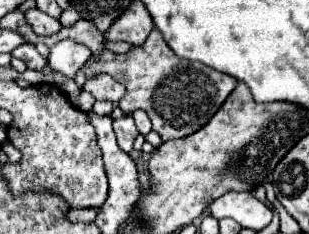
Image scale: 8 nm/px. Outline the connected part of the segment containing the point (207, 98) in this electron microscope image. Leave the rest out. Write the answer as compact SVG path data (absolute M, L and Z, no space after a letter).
M79 19L69 29L63 27L61 33L51 35L49 39L37 37L35 43L45 43L47 47L53 47L61 39L73 39L73 41L89 47L95 57L95 63L87 69L87 77L97 77L101 73L107 73L113 79L125 83L127 93L121 99L119 107L125 113L143 109L153 123L153 131L159 133L163 141L187 137L187 135L195 133L197 129L201 129L217 113L217 109L225 103L225 99L231 95L231 91L237 87L237 79L233 79L225 73L219 73L203 63L177 57L173 53L173 49L165 43L161 31L157 31L157 29L151 31L151 35L147 37L147 41L141 47L133 47L131 51L127 51L123 55L111 53L103 45L103 35L97 31L97 27L93 27L93 23L89 23L85 19Z

